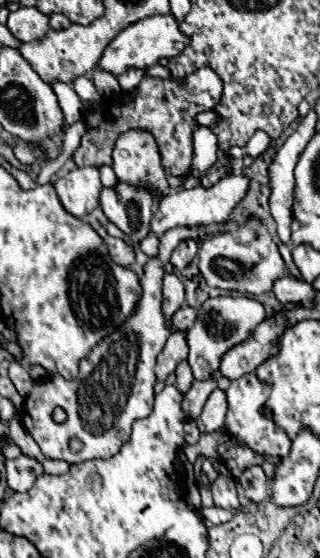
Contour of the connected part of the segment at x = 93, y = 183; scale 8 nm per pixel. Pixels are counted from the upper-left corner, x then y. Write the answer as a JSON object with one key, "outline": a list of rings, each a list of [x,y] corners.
{"outline":[[[76,167],[54,183],[60,203],[74,217],[84,217],[98,207],[102,191],[100,175],[96,167]]]}

